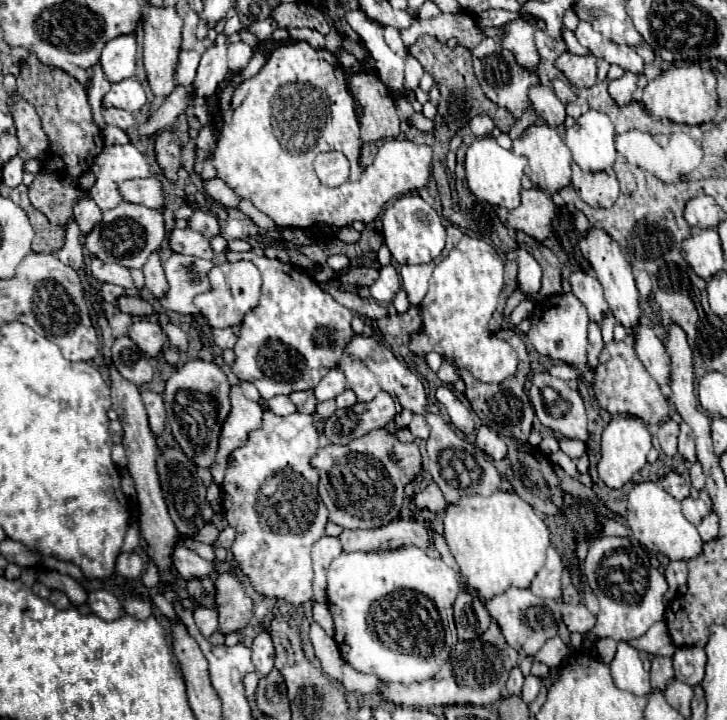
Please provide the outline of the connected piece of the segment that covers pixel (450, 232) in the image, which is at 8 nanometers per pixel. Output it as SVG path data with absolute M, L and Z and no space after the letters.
M449 225L449 227L447 227L447 247L445 247L445 251L443 251L443 257L455 247L455 243L457 243L461 237L463 237L463 233L459 231L459 227L455 227L455 225Z

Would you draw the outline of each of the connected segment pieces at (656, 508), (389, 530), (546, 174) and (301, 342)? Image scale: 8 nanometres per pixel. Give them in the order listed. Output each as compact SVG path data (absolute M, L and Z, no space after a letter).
M643 481L637 483L627 497L627 525L633 531L633 537L645 545L651 553L663 553L669 559L693 559L701 553L701 537L697 529L683 517L681 503L673 499L659 483Z
M397 517L387 525L375 529L353 529L339 535L343 551L389 551L393 547L419 547L427 549L435 541L431 527L415 521Z
M535 123L527 131L523 131L517 139L513 139L513 153L525 155L529 159L525 167L525 175L533 181L533 185L541 187L543 191L549 191L551 195L561 191L563 187L571 185L571 151L561 141L559 133L549 127L547 123Z
M227 251L227 259L247 259L255 263L263 277L259 305L245 315L237 345L233 347L237 355L233 373L241 381L253 383L263 399L291 395L295 391L311 391L327 371L337 365L343 347L351 339L353 311L337 303L305 269L297 265L259 257L253 251Z

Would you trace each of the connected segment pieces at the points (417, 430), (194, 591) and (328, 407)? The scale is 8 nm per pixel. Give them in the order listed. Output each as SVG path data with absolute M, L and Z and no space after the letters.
M413 415L411 423L409 423L409 431L413 433L413 437L417 437L421 441L427 439L427 435L429 435L429 427L427 427L427 423L425 423L425 419L421 415Z
M211 577L189 579L187 581L187 593L197 605L209 607L209 609L217 609L217 603L215 603L215 595L217 595L215 579L211 579Z
M325 401L325 403L319 403L317 405L317 411L315 411L315 417L321 421L321 423L325 423L333 413L335 413L335 401Z

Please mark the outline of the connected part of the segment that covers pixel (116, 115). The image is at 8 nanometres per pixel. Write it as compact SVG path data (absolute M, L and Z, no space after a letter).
M115 107L103 109L103 117L105 117L107 125L115 125L115 127L119 127L123 131L127 131L129 127L135 125L133 115L129 111L123 111L123 109L115 109Z

